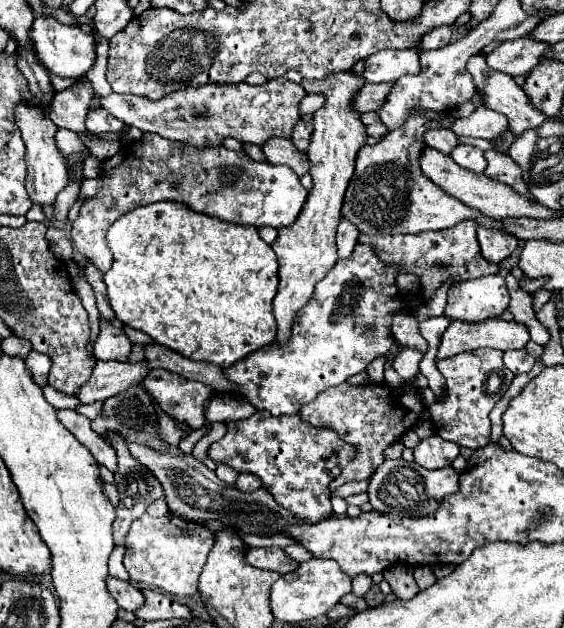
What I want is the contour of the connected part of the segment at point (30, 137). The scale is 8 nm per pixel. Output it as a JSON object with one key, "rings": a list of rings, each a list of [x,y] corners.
{"rings":[[[20,103],[16,107],[16,123],[22,131],[22,139],[26,143],[26,165],[28,165],[28,177],[26,177],[26,191],[30,195],[30,199],[34,203],[40,205],[52,205],[56,195],[68,185],[68,173],[66,173],[66,165],[64,159],[60,155],[60,151],[54,145],[54,133],[56,133],[56,125],[52,123],[52,119],[44,113],[44,109],[40,109],[38,105],[28,105],[28,103]]]}

